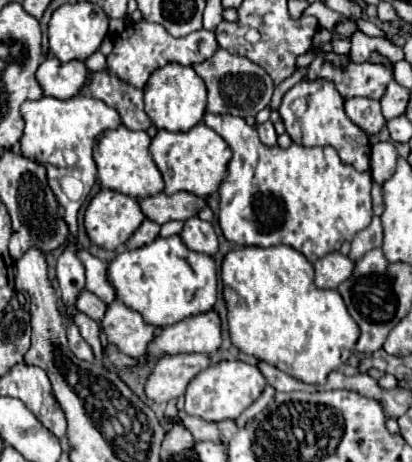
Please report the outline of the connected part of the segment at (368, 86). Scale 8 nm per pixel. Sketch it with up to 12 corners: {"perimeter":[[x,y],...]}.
{"perimeter":[[316,57],[308,79],[330,79],[344,99],[380,99],[392,69],[370,61],[334,69]]}

